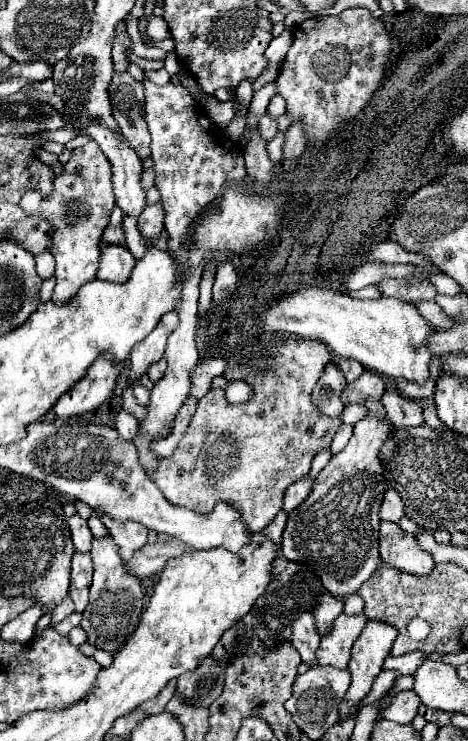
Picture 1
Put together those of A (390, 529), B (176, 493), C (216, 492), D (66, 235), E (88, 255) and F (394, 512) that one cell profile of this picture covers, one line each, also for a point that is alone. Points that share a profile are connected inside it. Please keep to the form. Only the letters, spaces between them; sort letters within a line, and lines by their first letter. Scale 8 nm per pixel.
A
B C
D E
F

